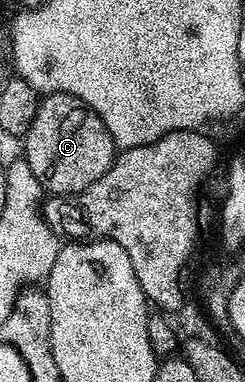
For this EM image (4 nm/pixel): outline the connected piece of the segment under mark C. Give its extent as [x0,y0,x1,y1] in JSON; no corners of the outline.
[21,94,117,196]

